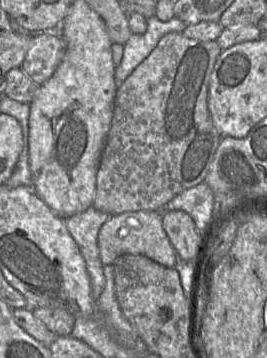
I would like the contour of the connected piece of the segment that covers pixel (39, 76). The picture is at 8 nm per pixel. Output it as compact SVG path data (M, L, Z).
M48 32L35 33L21 68L40 86L54 74L64 51L65 43L61 35L54 36Z

